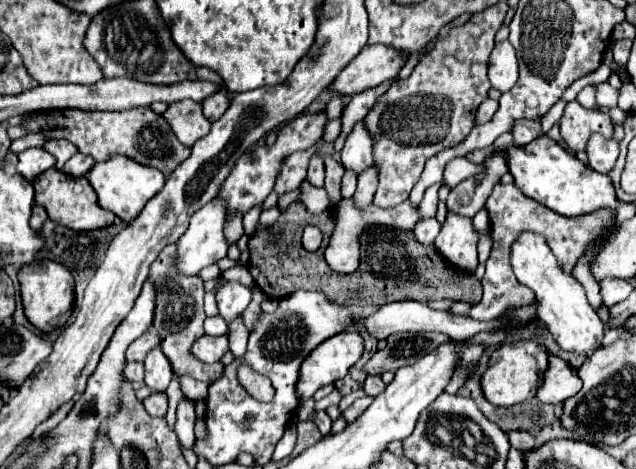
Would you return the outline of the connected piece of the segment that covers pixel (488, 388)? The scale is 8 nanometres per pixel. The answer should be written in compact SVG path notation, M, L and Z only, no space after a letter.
M520 339L520 341L502 343L492 353L488 361L488 369L482 375L484 395L492 405L502 405L502 407L518 405L536 395L538 387L542 385L546 369L548 369L548 349L536 339Z

